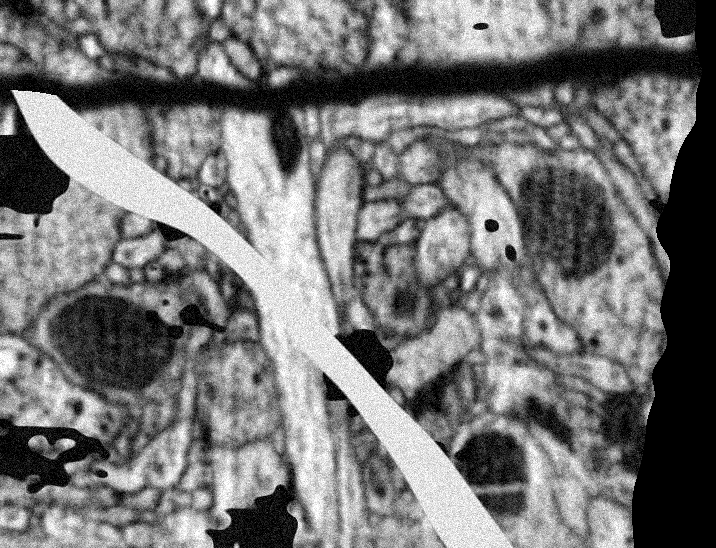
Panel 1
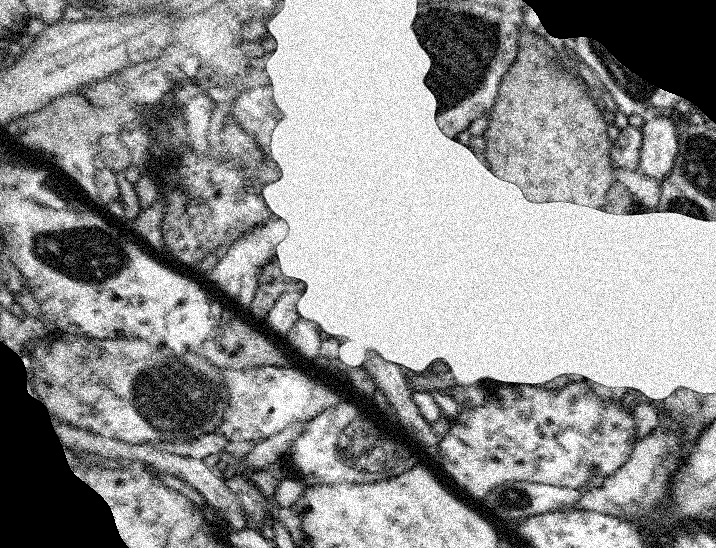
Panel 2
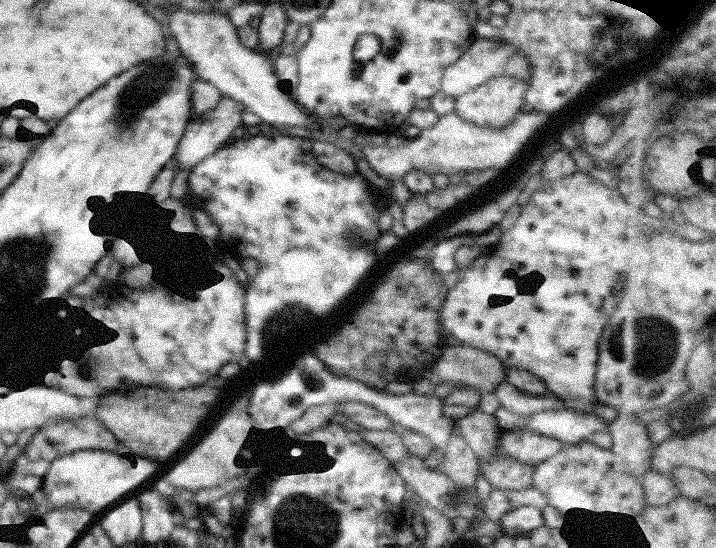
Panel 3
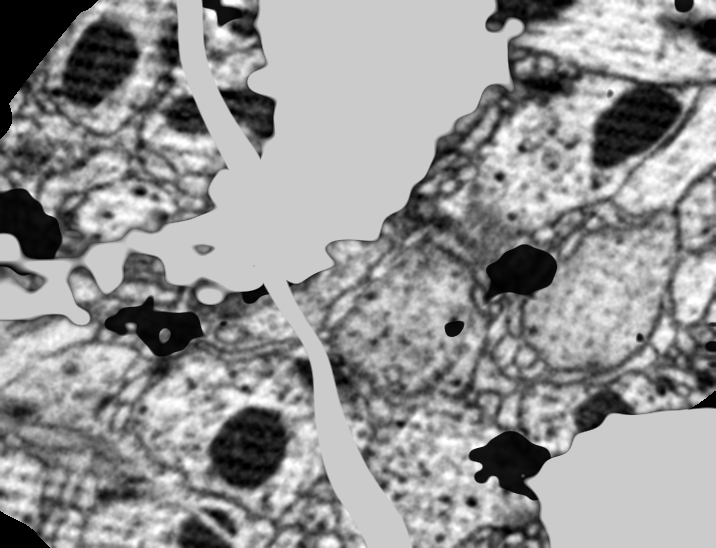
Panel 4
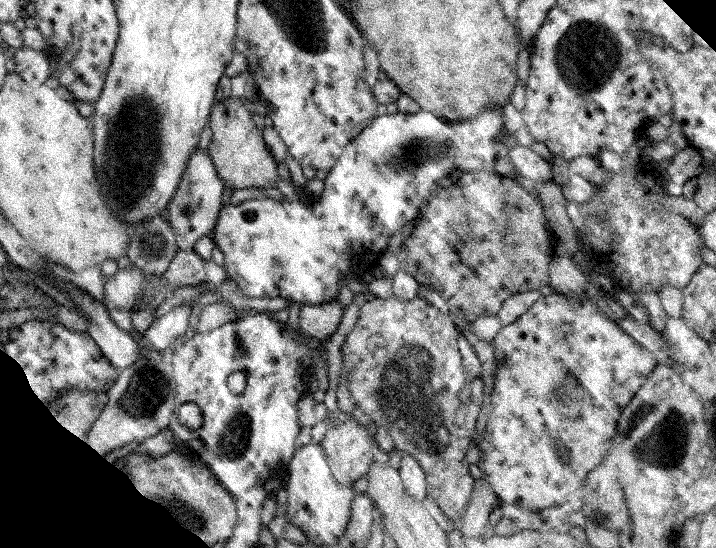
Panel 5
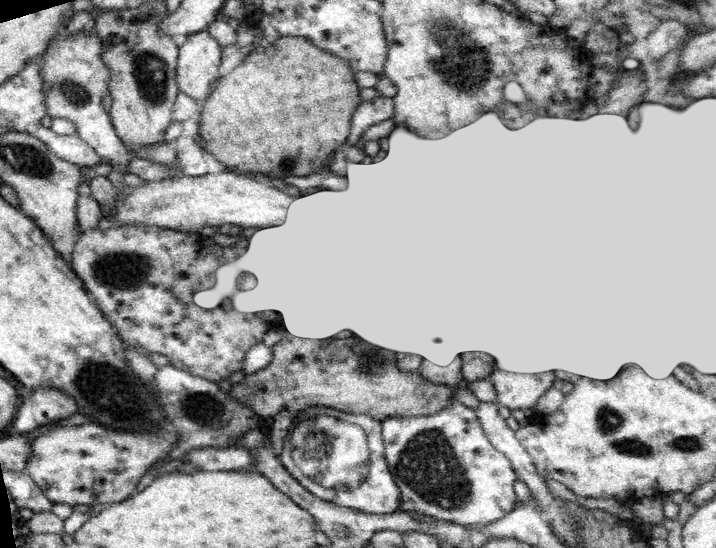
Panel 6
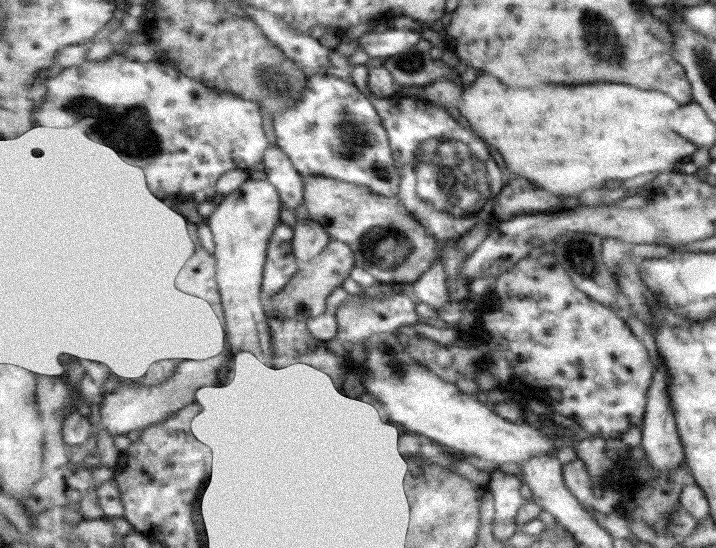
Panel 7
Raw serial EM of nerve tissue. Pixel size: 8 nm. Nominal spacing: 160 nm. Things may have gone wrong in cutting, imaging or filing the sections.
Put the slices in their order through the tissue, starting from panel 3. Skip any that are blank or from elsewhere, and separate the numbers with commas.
3, 5, 4, 6, 7, 2, 1

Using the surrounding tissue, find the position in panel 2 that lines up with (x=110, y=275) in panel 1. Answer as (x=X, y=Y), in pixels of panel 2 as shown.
(x=470, y=119)

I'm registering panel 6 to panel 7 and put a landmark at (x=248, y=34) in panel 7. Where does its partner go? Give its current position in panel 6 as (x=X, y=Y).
(x=553, y=544)

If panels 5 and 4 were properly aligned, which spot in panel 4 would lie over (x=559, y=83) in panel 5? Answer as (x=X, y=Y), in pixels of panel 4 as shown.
(x=578, y=400)

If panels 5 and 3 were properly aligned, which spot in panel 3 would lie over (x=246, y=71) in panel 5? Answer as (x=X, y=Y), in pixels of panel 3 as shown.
(x=119, y=276)

